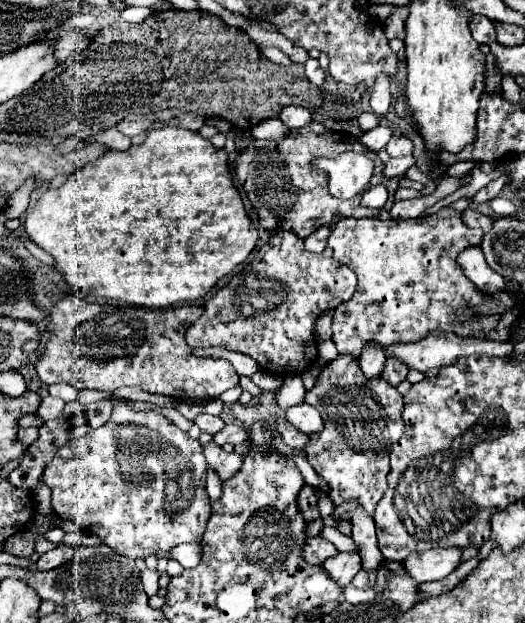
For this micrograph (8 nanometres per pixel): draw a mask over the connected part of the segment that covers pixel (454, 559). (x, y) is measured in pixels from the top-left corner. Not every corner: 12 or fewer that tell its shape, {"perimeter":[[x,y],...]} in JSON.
{"perimeter":[[456,547],[410,553],[402,563],[420,585],[458,567]]}

